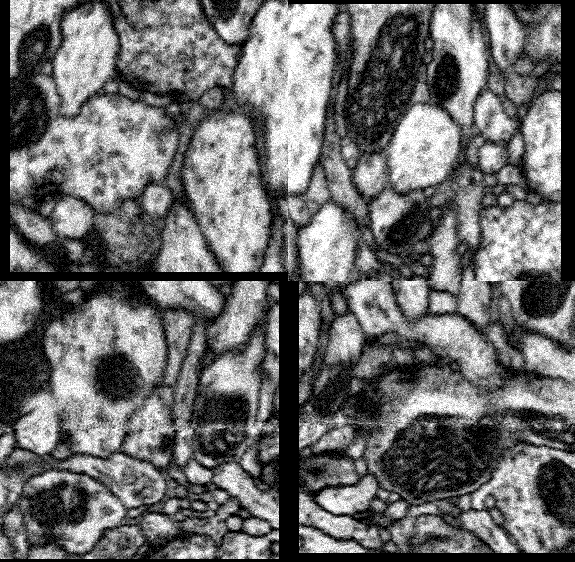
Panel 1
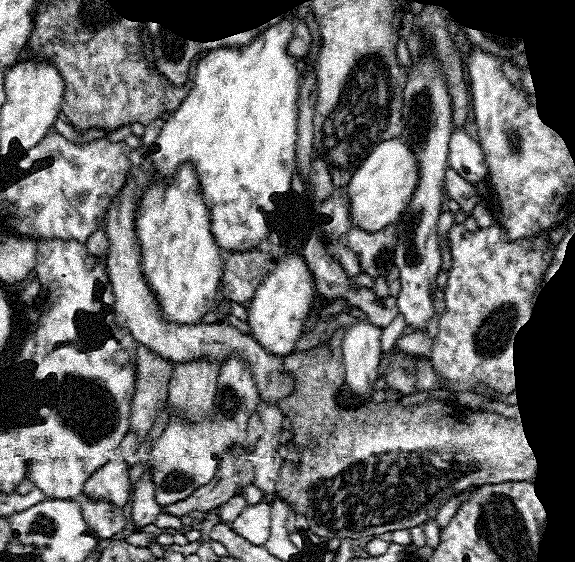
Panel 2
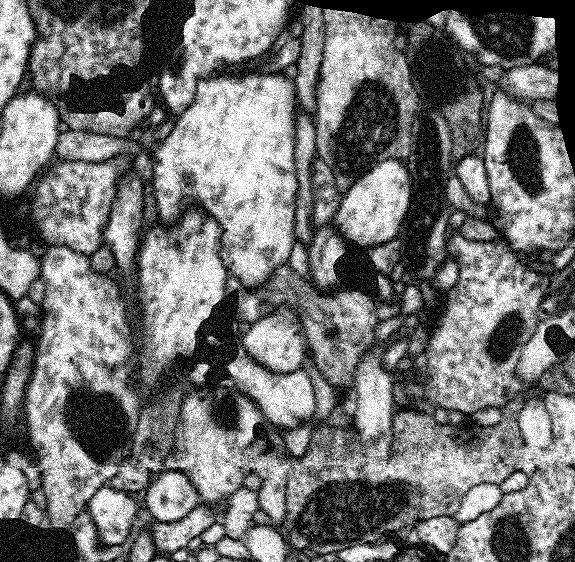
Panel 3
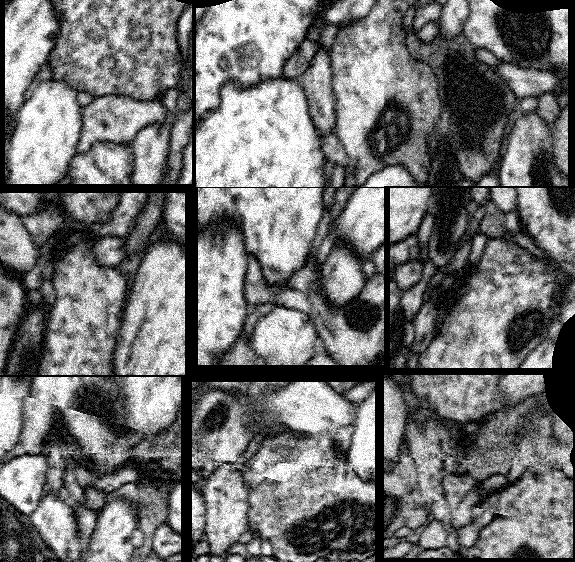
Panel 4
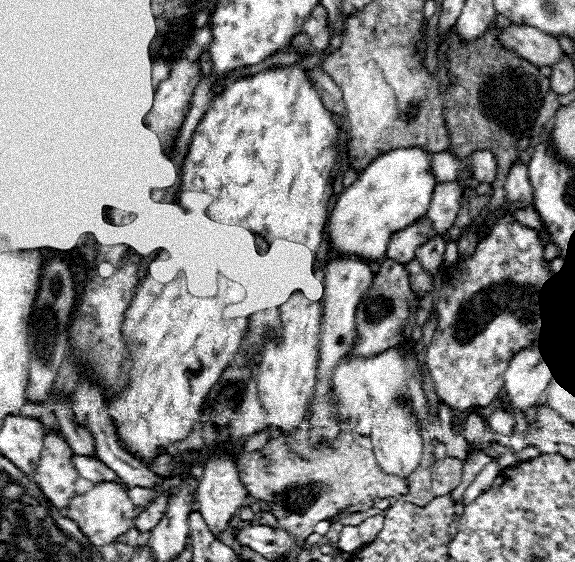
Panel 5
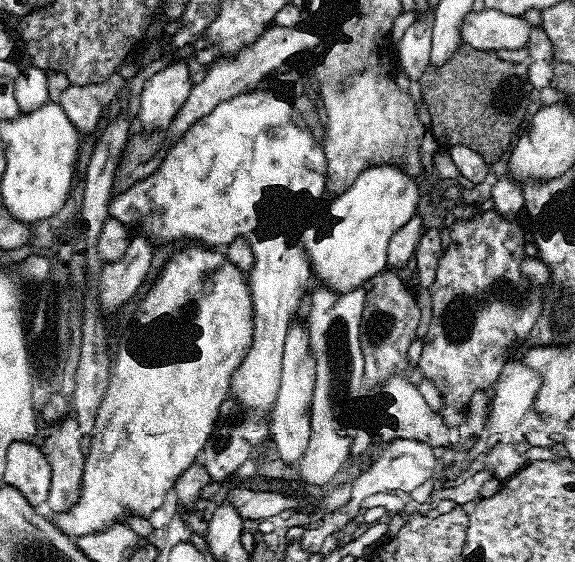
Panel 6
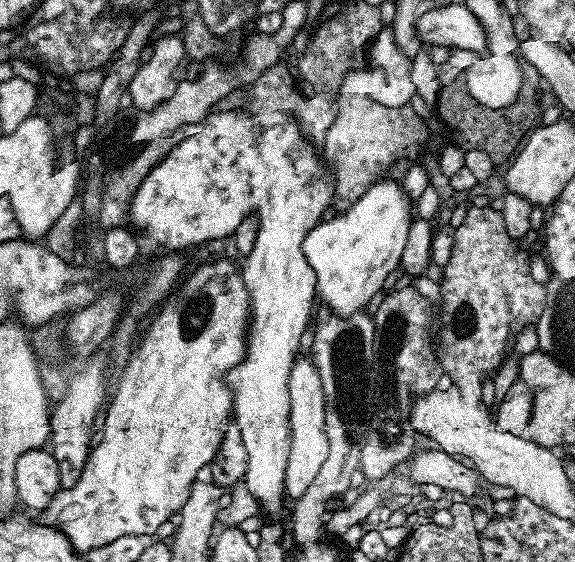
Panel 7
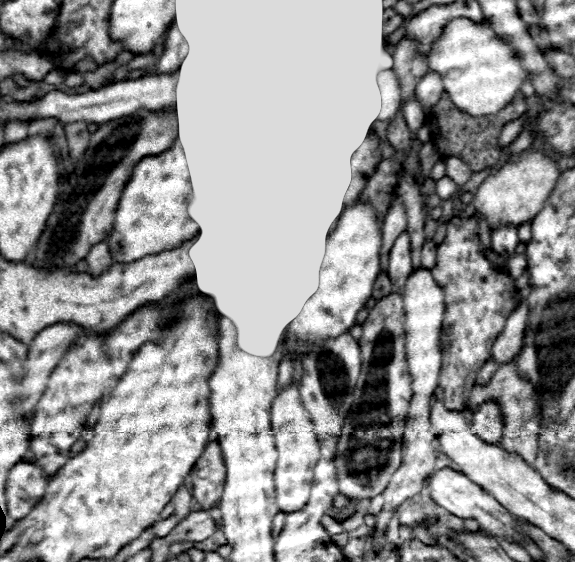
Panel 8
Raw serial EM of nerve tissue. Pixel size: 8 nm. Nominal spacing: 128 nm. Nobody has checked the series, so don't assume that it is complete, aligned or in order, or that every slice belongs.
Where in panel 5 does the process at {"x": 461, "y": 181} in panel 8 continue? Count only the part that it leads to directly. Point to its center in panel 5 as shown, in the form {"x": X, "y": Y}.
{"x": 484, "y": 163}

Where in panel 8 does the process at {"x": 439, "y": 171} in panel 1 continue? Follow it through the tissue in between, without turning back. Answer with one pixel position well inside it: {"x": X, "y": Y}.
{"x": 339, "y": 270}

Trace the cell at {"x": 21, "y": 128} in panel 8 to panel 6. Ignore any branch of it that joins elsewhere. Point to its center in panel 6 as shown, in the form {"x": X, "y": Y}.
{"x": 32, "y": 89}

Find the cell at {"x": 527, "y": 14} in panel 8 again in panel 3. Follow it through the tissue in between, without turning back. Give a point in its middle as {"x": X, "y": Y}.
{"x": 546, "y": 110}

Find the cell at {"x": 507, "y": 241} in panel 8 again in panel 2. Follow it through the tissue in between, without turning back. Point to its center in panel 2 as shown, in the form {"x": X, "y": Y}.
{"x": 466, "y": 156}

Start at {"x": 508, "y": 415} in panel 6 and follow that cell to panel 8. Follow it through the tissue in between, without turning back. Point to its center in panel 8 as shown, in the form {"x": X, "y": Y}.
{"x": 488, "y": 423}

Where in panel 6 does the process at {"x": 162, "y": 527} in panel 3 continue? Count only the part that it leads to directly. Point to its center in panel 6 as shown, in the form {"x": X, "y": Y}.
{"x": 142, "y": 560}

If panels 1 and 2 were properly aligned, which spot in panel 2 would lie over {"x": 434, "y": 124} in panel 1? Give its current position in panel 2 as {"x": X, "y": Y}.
{"x": 407, "y": 145}

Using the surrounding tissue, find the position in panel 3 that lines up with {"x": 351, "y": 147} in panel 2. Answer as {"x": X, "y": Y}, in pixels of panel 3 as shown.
{"x": 358, "y": 155}

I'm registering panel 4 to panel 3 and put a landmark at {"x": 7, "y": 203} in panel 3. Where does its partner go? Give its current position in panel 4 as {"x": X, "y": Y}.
{"x": 34, "y": 174}

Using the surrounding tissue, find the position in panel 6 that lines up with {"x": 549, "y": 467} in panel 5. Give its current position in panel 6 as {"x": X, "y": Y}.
{"x": 559, "y": 458}

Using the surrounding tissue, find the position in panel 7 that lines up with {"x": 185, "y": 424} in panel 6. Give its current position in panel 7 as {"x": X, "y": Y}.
{"x": 199, "y": 420}

